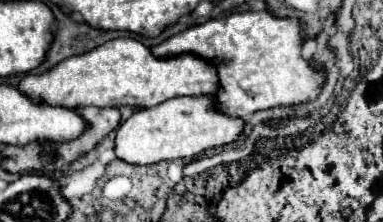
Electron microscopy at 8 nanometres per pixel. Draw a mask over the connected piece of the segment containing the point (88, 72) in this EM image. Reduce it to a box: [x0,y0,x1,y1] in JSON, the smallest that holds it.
[17,39,217,107]

